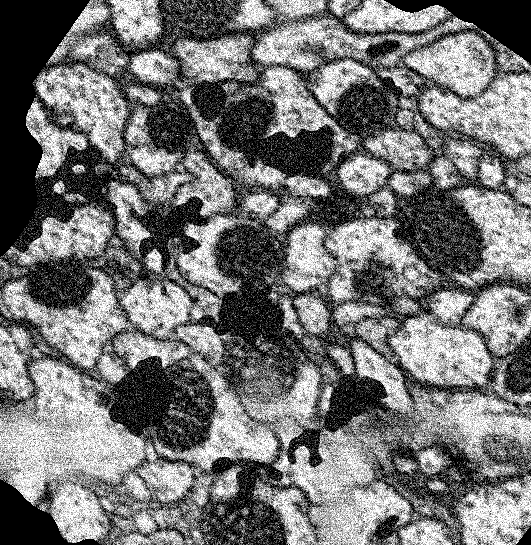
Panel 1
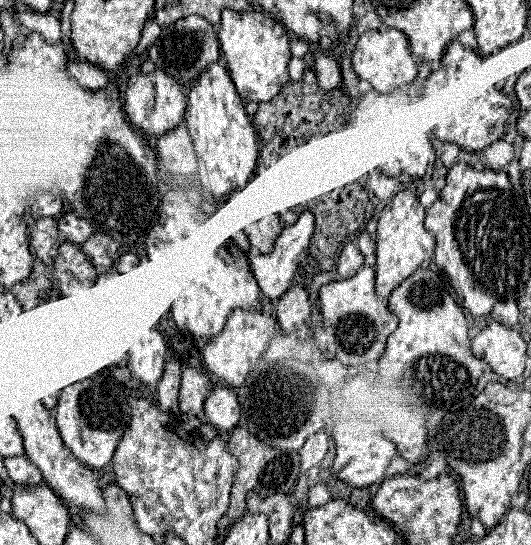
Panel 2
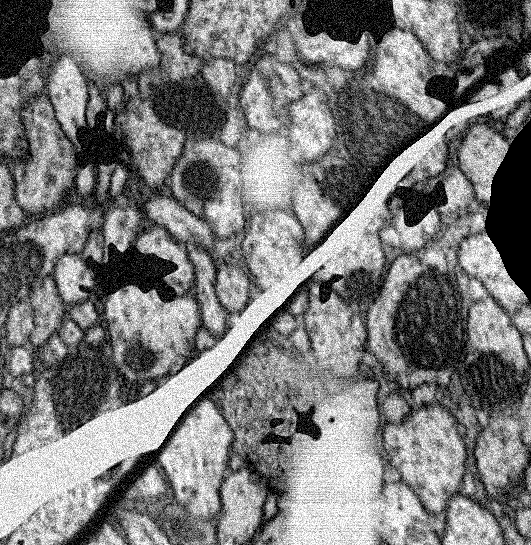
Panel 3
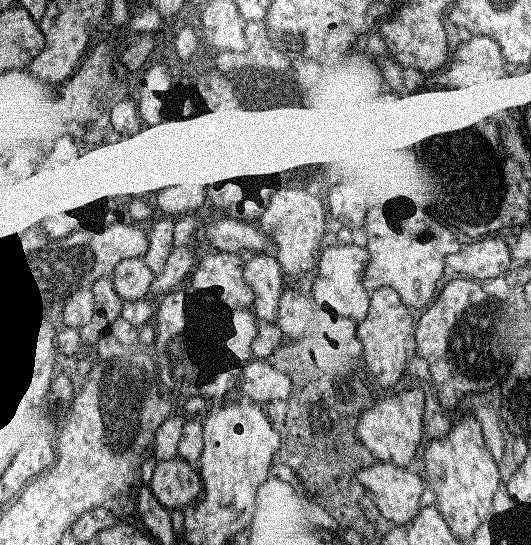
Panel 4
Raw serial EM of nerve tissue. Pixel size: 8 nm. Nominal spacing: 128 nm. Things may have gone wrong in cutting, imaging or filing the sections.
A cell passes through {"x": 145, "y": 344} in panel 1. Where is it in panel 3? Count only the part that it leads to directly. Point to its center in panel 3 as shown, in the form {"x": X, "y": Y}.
{"x": 310, "y": 119}

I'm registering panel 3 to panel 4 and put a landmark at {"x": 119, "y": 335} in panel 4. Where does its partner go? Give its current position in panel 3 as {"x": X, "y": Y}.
{"x": 65, "y": 347}

